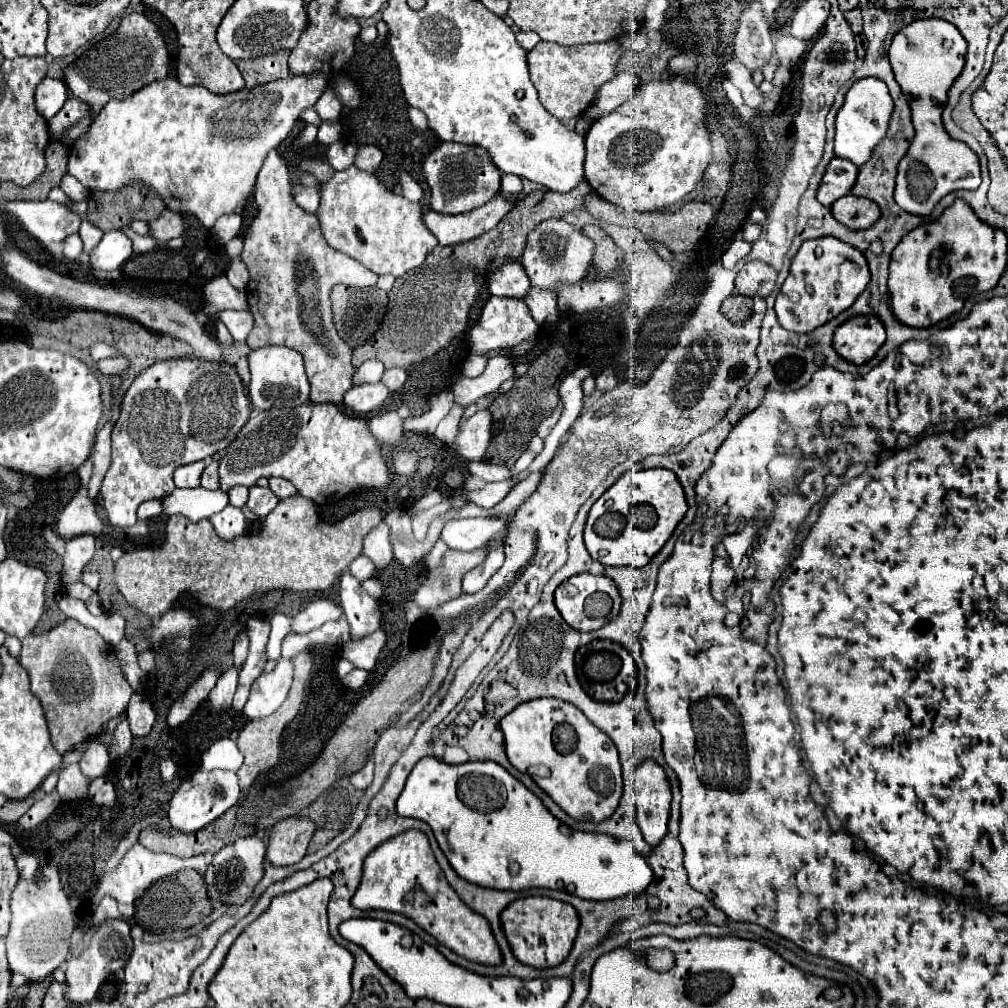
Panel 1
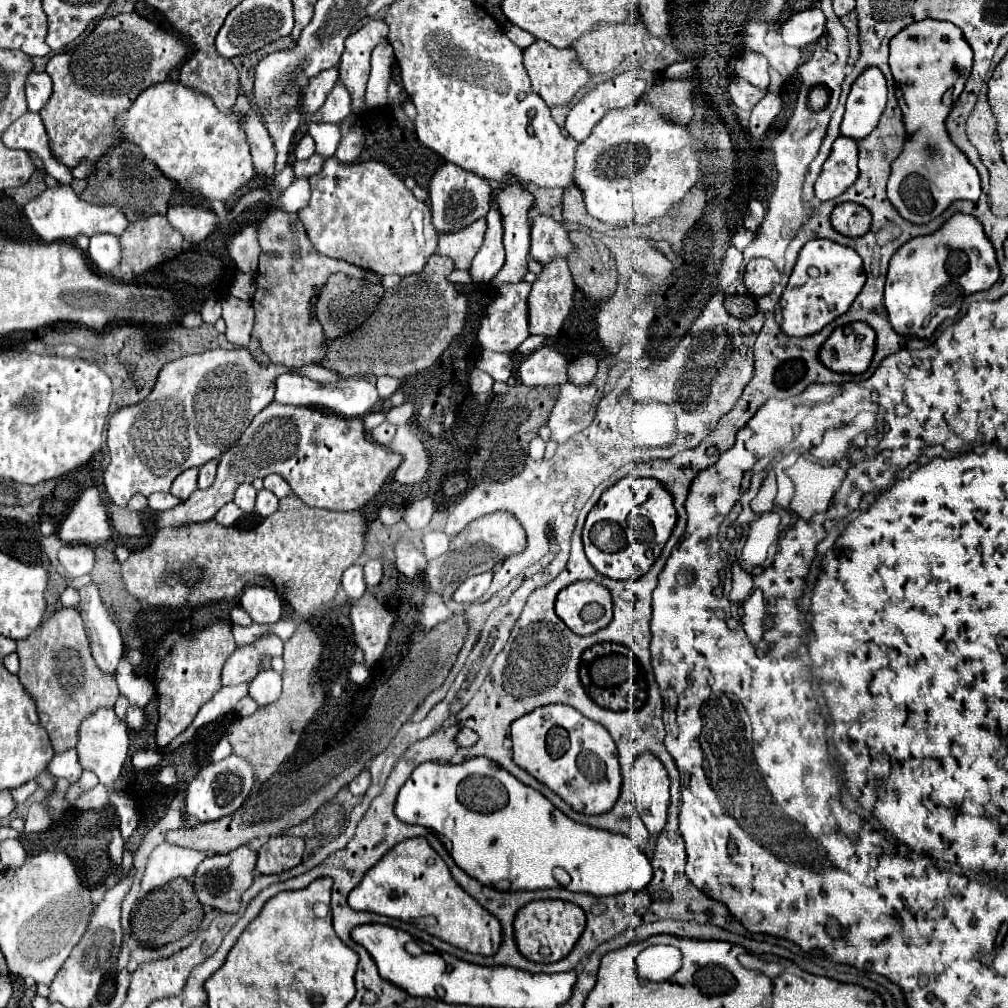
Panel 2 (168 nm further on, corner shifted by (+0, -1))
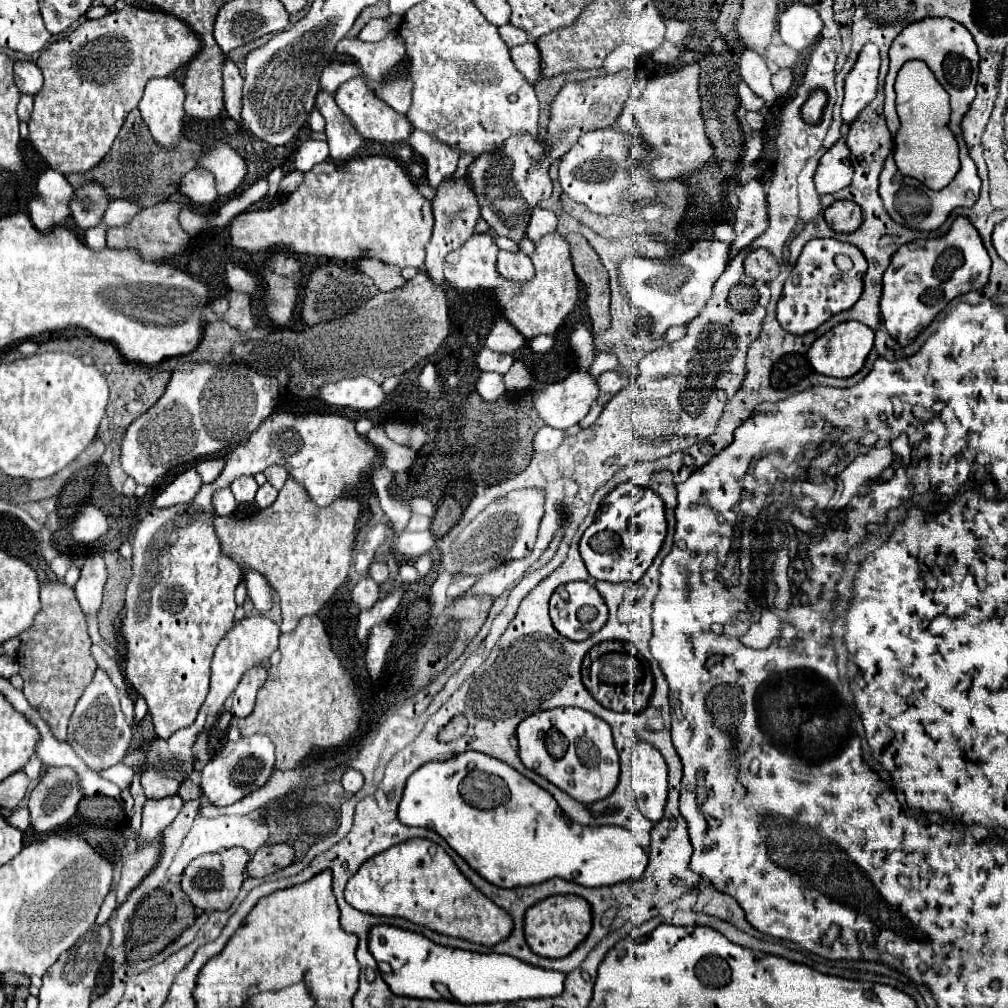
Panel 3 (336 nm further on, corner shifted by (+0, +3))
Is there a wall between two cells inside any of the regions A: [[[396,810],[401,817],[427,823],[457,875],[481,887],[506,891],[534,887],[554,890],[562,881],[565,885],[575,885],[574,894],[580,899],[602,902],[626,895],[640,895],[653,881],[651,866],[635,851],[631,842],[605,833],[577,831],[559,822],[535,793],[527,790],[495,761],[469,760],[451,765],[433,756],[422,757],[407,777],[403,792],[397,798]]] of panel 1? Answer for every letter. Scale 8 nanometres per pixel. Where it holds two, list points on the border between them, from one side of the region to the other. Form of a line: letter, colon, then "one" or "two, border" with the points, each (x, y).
A: one

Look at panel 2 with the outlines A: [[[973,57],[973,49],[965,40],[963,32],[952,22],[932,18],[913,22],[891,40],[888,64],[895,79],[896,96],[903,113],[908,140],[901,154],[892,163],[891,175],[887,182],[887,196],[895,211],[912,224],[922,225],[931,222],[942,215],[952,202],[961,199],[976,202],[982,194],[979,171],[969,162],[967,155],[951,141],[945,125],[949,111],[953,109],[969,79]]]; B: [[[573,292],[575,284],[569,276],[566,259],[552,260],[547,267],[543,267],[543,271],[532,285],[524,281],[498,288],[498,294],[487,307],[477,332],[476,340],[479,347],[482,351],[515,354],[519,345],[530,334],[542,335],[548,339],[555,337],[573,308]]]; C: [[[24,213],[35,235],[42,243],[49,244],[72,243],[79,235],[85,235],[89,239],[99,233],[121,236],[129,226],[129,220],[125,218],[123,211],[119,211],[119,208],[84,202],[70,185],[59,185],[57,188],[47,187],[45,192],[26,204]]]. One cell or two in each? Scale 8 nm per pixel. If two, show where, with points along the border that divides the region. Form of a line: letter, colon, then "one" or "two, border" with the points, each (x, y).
A: one
B: two, border (532, 285), (527, 298), (528, 331), (530, 333)
C: one

